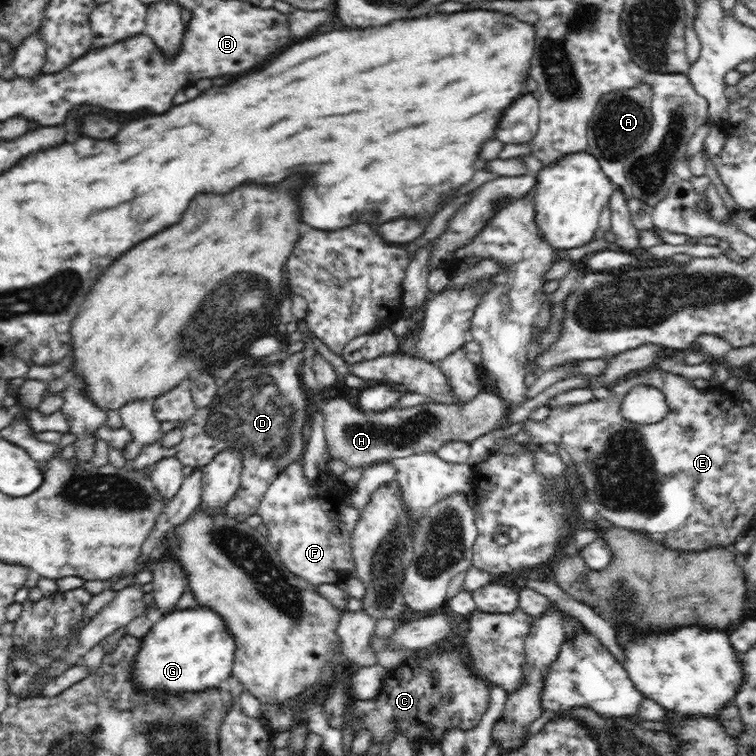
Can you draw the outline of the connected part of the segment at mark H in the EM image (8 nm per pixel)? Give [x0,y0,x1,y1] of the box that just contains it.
[320,390,508,469]

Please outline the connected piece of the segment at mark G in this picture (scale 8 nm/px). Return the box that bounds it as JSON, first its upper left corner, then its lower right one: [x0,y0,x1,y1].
[132,607,236,692]

